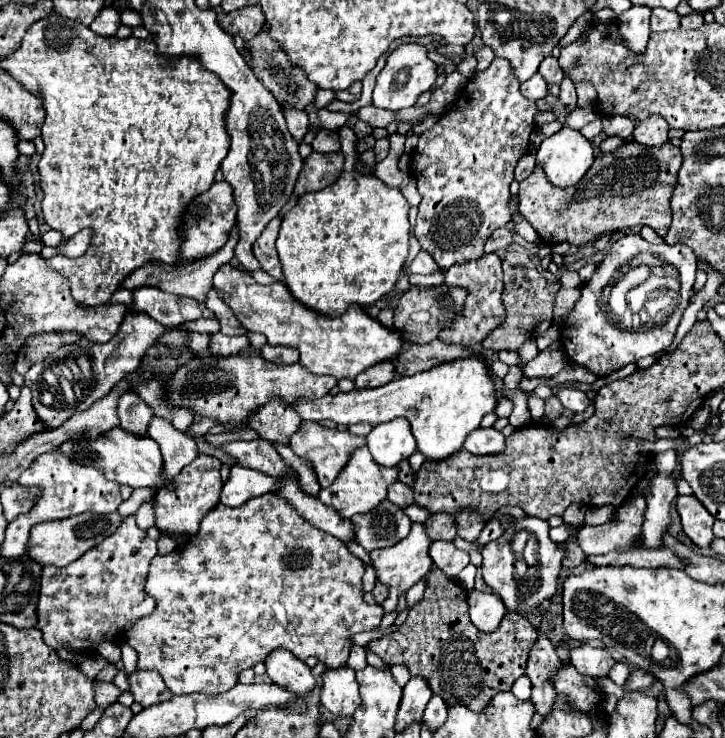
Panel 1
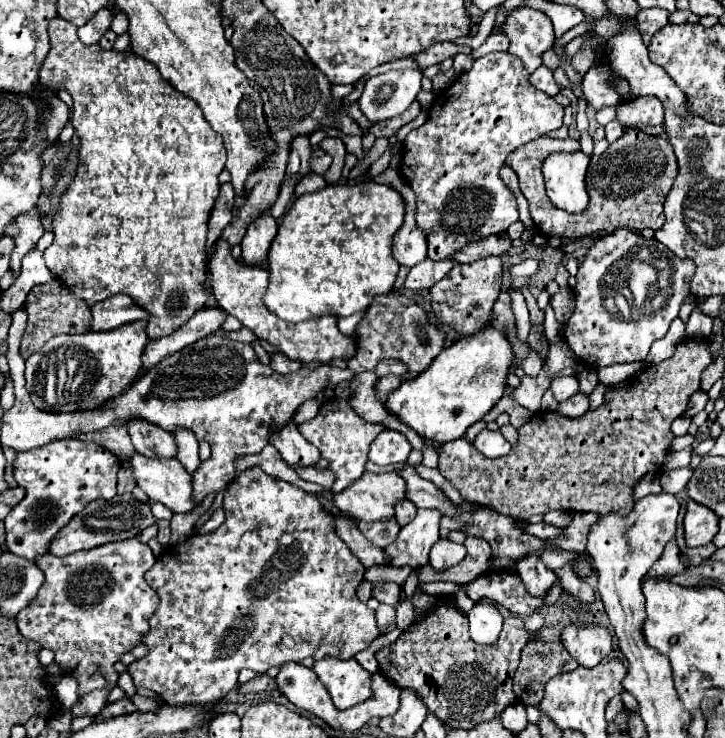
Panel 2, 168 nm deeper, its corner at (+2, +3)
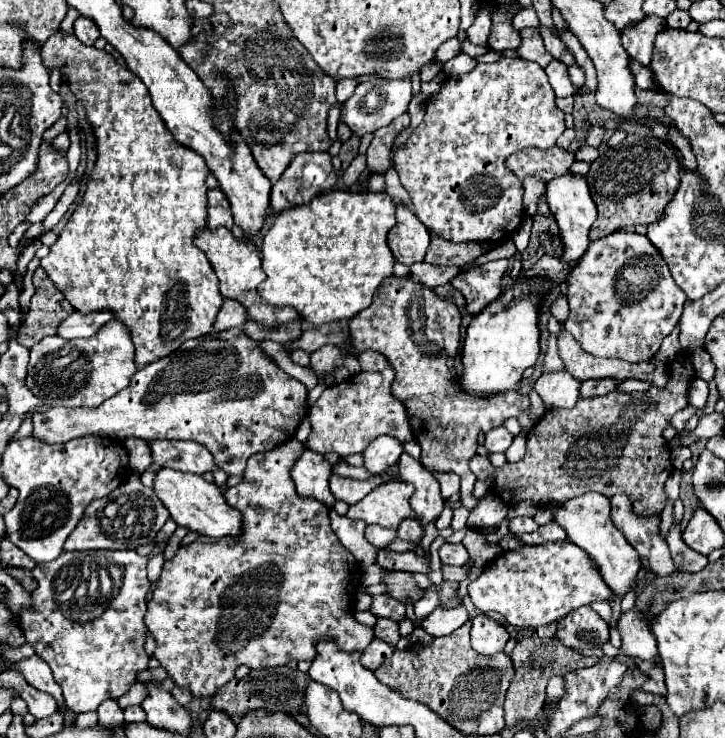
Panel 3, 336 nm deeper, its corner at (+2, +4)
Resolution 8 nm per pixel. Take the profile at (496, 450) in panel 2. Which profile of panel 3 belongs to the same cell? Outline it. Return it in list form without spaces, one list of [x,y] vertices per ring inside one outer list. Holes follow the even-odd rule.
[[[495,427],[493,431],[485,433],[485,449],[489,453],[505,453],[513,441],[513,435],[505,427]]]

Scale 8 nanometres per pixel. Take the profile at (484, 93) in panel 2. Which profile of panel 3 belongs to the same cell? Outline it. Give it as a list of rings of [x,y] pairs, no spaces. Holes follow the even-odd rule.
[[[501,57],[499,61],[495,63],[479,63],[471,73],[465,73],[465,75],[459,75],[459,77],[447,77],[445,83],[441,85],[441,91],[437,95],[433,95],[429,101],[427,101],[427,109],[425,109],[425,117],[421,121],[421,125],[409,135],[409,139],[405,141],[403,147],[395,149],[393,151],[393,163],[395,163],[395,169],[397,169],[397,175],[401,179],[401,185],[407,189],[413,205],[415,205],[415,215],[417,219],[435,235],[447,239],[447,241],[453,241],[453,243],[461,243],[461,241],[501,241],[505,239],[507,235],[511,235],[519,223],[523,221],[523,185],[521,185],[521,179],[517,175],[513,175],[513,171],[507,169],[505,165],[505,159],[521,149],[527,149],[527,147],[537,147],[537,149],[549,149],[555,145],[557,137],[565,131],[565,123],[563,123],[563,111],[557,109],[555,105],[555,95],[553,95],[553,89],[549,87],[549,79],[545,75],[545,71],[533,63],[533,61],[527,61],[527,59],[509,59],[509,57]]]

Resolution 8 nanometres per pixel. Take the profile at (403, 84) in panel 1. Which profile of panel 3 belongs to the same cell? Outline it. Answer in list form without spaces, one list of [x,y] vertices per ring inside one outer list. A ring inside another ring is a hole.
[[[367,79],[361,85],[357,85],[355,93],[341,105],[341,117],[339,121],[345,123],[351,133],[363,137],[365,133],[373,133],[385,125],[389,125],[395,117],[403,115],[407,111],[407,105],[411,101],[411,83],[407,79]]]

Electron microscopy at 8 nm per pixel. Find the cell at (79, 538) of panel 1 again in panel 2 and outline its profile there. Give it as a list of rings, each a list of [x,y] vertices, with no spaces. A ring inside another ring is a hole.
[[[117,494],[113,500],[93,500],[83,512],[73,516],[73,520],[61,528],[61,532],[57,532],[53,544],[49,544],[49,554],[67,556],[77,550],[89,550],[115,540],[127,540],[139,536],[153,522],[155,518],[149,510],[149,504],[137,502],[131,494]]]

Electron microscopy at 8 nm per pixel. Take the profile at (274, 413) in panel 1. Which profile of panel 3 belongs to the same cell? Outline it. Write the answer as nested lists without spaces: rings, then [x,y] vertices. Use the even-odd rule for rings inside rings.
[[[305,449],[303,455],[295,461],[295,465],[291,469],[295,487],[297,487],[297,495],[317,499],[327,509],[333,509],[335,497],[329,493],[331,469],[333,467],[321,453]]]

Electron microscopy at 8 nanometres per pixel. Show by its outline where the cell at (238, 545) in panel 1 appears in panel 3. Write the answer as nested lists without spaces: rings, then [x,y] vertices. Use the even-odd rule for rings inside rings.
[[[289,439],[287,443],[283,443],[281,447],[275,447],[273,451],[265,451],[265,453],[257,453],[251,455],[247,461],[247,469],[243,475],[243,481],[237,487],[229,487],[225,491],[225,499],[231,507],[239,509],[243,513],[243,529],[239,537],[221,537],[221,539],[209,539],[209,537],[197,537],[191,545],[187,547],[179,547],[179,551],[175,553],[175,557],[171,561],[167,561],[163,565],[163,573],[161,579],[157,583],[157,589],[153,591],[153,599],[147,605],[147,613],[145,613],[145,625],[149,629],[149,633],[155,637],[157,641],[157,649],[153,653],[153,657],[161,663],[161,667],[167,669],[169,677],[179,685],[179,687],[187,687],[193,691],[195,697],[199,699],[207,699],[211,697],[221,685],[225,685],[227,681],[233,679],[235,669],[239,665],[247,665],[251,669],[263,669],[263,667],[275,667],[275,665],[287,665],[289,661],[303,661],[309,659],[313,661],[317,651],[315,645],[323,639],[333,639],[337,643],[337,647],[345,649],[345,651],[357,651],[357,649],[365,649],[371,641],[373,641],[373,629],[365,627],[361,623],[355,621],[353,617],[353,599],[357,593],[357,587],[361,585],[361,571],[359,565],[355,561],[355,557],[351,555],[351,551],[343,551],[331,525],[329,525],[329,511],[315,499],[301,499],[295,491],[295,483],[291,479],[291,467],[295,463],[297,457],[301,457],[301,451],[305,449],[305,445],[299,439]]]

